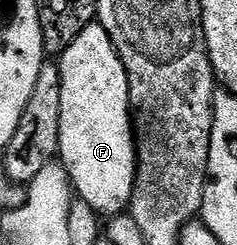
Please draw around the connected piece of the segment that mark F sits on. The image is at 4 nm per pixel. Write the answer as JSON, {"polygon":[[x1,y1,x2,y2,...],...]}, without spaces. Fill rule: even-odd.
{"polygon":[[96,20,76,36,76,40,70,42,70,47,60,55,60,69,62,72,62,87,60,88,60,144,58,152,61,165,66,168,66,177,70,179,73,193,81,201,86,202,100,216,113,216,121,214,130,205,130,197,134,191,134,174,138,171,138,155,134,149,134,127,130,117,130,93,128,92,128,76,108,32,104,32,102,25]]}

